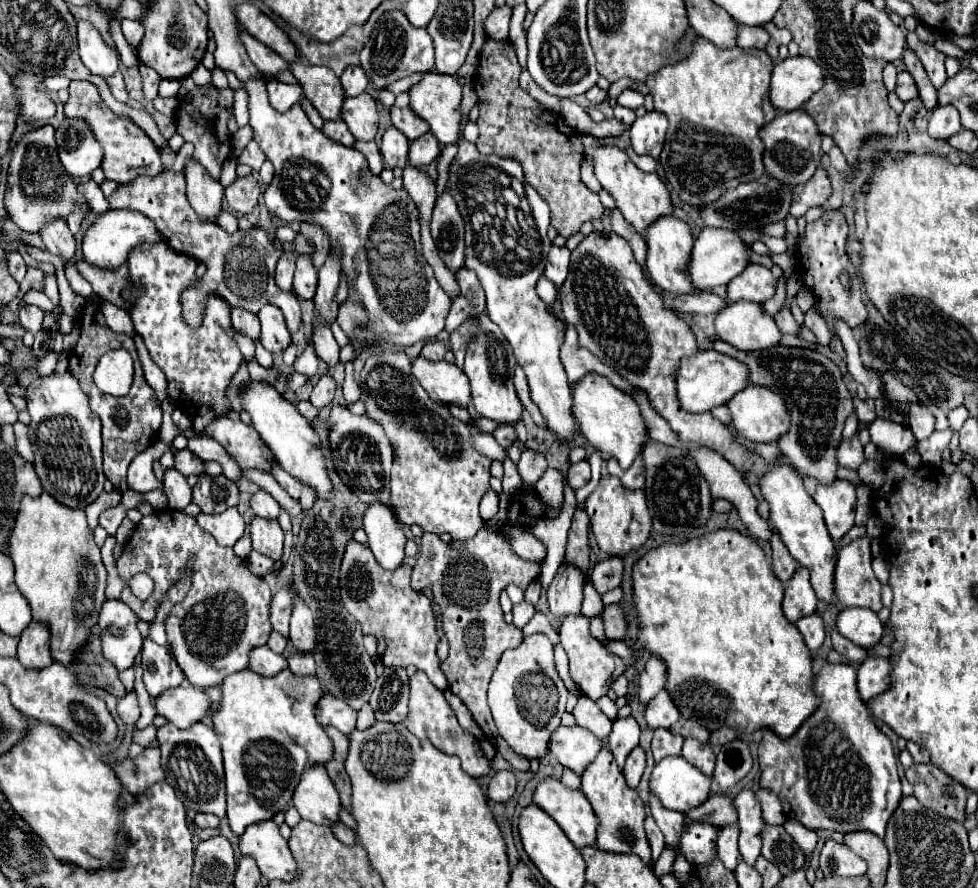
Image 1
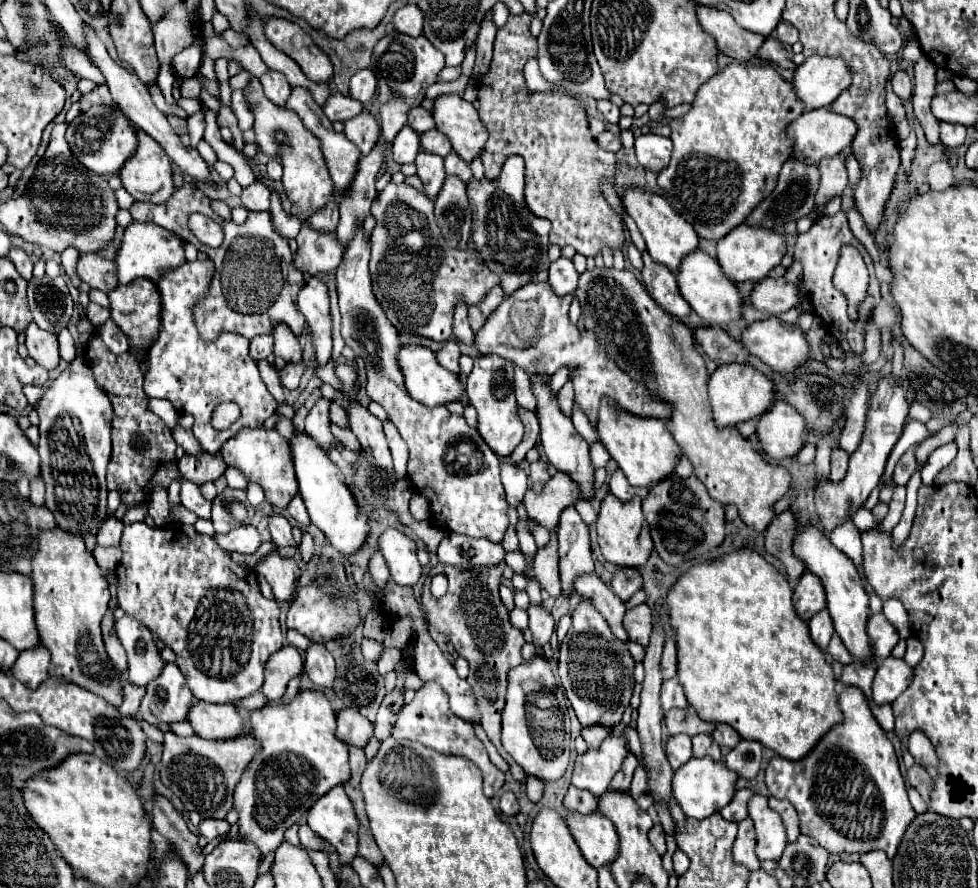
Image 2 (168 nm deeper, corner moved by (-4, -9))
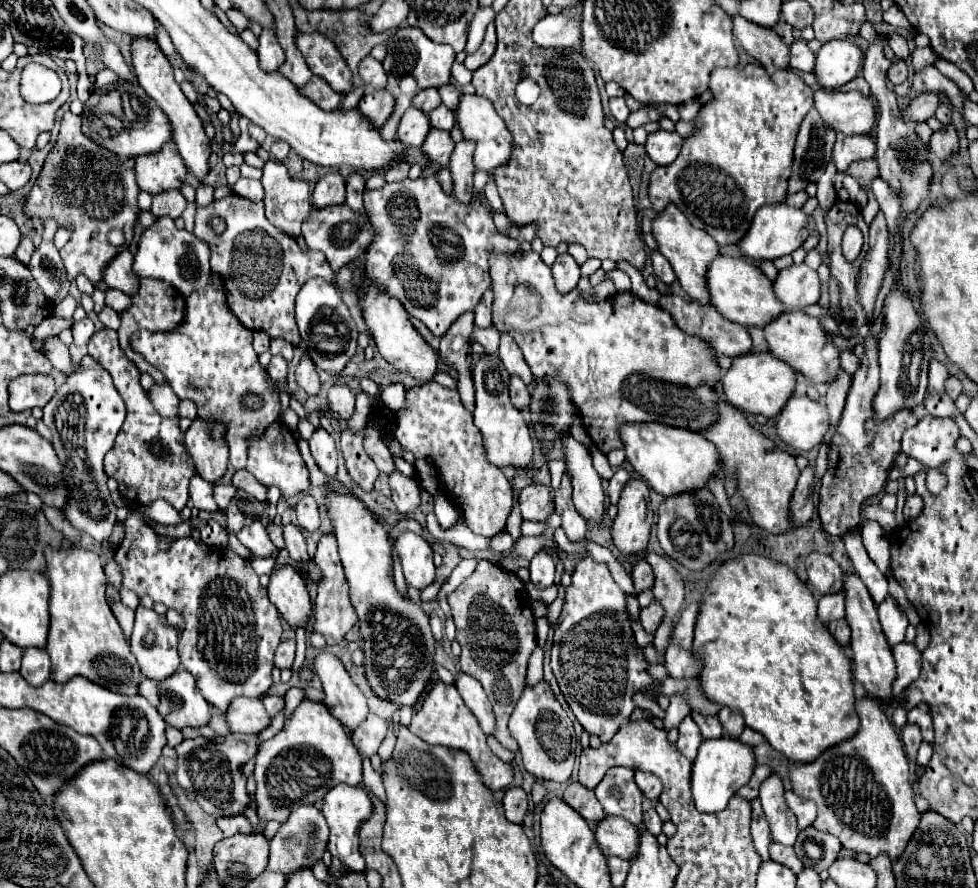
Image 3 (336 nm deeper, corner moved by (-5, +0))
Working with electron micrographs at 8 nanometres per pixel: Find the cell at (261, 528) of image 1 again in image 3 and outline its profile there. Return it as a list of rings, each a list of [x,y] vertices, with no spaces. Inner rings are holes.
[[[278,565],[270,573],[268,597],[276,609],[286,617],[290,627],[306,625],[310,617],[310,595],[300,577],[300,571],[292,565]]]

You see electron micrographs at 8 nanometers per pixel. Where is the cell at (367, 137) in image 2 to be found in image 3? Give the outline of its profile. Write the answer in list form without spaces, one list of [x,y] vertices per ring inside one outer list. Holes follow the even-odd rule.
[[[368,91],[360,103],[358,111],[372,123],[372,125],[384,125],[384,121],[394,111],[394,97],[388,91]]]

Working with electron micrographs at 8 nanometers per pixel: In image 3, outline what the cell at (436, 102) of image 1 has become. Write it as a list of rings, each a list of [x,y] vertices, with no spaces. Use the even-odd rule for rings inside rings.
[[[462,95],[454,115],[456,115],[456,123],[464,135],[464,141],[474,141],[474,145],[476,145],[476,149],[474,149],[474,167],[476,169],[490,173],[498,165],[508,161],[512,139],[510,139],[510,133],[502,121],[502,117],[496,113],[494,105],[488,99],[482,99],[478,95]]]

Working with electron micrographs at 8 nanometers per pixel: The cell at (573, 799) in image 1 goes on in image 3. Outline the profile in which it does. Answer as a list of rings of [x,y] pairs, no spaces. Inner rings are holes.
[[[606,815],[594,829],[596,843],[606,857],[616,855],[628,859],[638,847],[638,827],[614,815]]]

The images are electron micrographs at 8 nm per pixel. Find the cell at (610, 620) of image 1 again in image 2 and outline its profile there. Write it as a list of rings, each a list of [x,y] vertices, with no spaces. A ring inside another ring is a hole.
[[[641,604],[637,608],[627,610],[623,624],[625,624],[625,630],[633,642],[647,646],[649,634],[653,628],[653,616],[651,616],[651,610],[647,604]]]

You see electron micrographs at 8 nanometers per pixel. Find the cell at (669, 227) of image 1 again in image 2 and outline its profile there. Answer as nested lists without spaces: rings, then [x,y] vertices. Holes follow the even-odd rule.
[[[695,250],[693,254],[685,256],[681,262],[679,272],[675,272],[677,284],[679,284],[679,292],[681,296],[689,302],[689,306],[707,322],[707,324],[729,324],[729,322],[737,322],[743,318],[743,300],[741,294],[737,290],[737,282],[733,282],[731,278],[725,276],[725,272],[721,270],[719,262],[711,256],[707,256],[701,250]]]

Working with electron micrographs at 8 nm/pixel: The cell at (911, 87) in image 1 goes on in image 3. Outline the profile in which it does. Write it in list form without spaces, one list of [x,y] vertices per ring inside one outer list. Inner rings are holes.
[[[902,59],[896,61],[896,63],[892,63],[890,69],[888,69],[888,81],[890,81],[892,85],[904,83],[904,81],[908,79],[908,75],[910,75],[910,67],[908,67],[908,63],[902,61]]]

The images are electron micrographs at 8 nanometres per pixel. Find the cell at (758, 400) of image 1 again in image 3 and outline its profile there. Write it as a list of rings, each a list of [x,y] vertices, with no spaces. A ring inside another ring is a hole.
[[[790,397],[776,417],[778,437],[796,451],[808,451],[822,443],[828,431],[828,411],[810,397]]]

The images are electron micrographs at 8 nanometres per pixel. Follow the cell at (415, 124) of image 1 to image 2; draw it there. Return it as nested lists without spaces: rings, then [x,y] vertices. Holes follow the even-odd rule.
[[[413,108],[413,110],[409,112],[409,126],[411,126],[413,130],[417,130],[419,134],[423,134],[423,132],[435,128],[433,114],[431,114],[429,110],[425,110],[425,108]]]

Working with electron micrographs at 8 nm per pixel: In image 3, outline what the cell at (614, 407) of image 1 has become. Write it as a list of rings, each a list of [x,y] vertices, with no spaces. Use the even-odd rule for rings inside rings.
[[[626,423],[620,429],[620,439],[634,471],[664,497],[700,489],[712,473],[720,475],[716,447],[696,431],[662,423]]]

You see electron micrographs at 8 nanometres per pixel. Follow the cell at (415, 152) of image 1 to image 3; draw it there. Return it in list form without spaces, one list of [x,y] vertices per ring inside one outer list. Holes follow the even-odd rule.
[[[440,105],[438,109],[434,109],[434,113],[428,115],[430,117],[430,127],[432,129],[442,129],[442,131],[452,131],[454,127],[454,113],[446,107],[446,105]]]

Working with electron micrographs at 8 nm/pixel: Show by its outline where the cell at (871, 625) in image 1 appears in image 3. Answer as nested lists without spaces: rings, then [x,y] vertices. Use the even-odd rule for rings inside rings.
[[[886,597],[878,605],[878,617],[880,617],[880,625],[882,625],[882,631],[884,631],[886,639],[888,639],[888,643],[892,647],[902,643],[906,627],[908,627],[908,619],[902,613],[900,605],[892,597]]]

